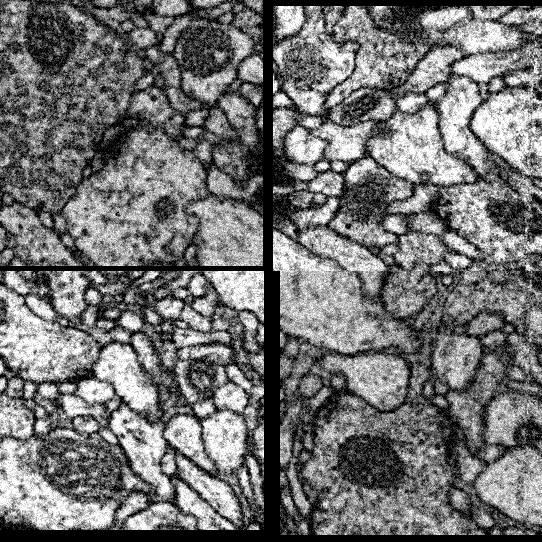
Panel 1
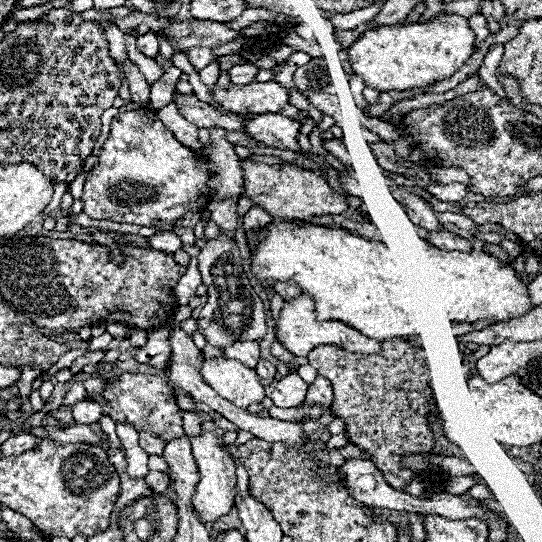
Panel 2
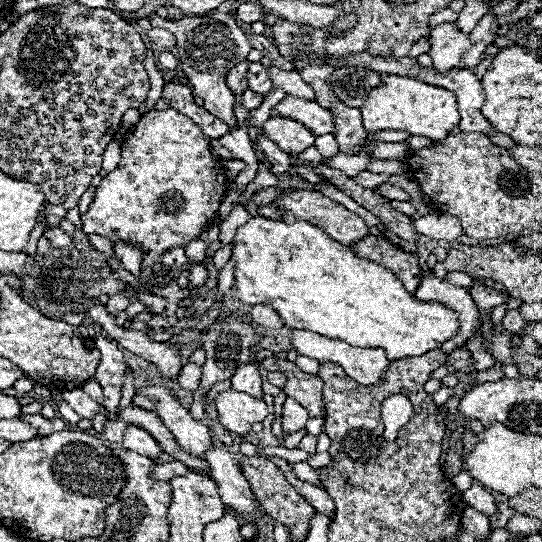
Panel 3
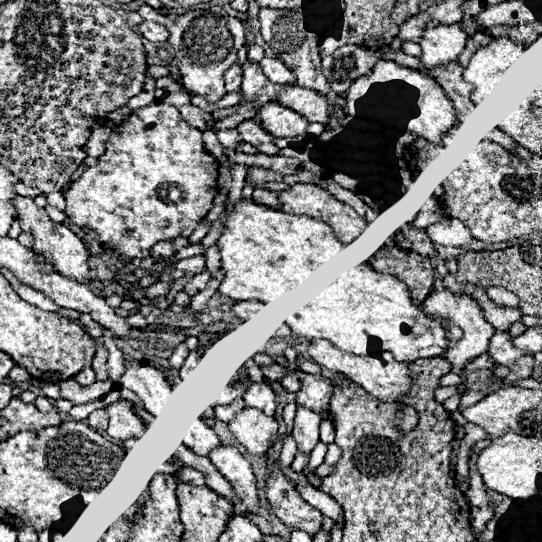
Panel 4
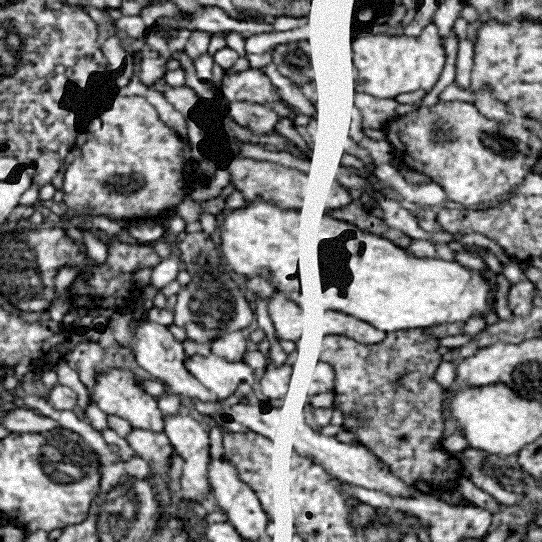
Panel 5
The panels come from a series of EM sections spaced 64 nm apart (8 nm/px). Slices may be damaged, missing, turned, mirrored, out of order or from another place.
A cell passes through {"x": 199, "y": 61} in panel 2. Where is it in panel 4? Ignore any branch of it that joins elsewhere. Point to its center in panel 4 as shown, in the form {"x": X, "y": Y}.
{"x": 233, "y": 77}

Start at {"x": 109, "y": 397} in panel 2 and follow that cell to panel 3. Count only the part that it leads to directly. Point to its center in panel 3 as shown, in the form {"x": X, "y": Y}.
{"x": 147, "y": 420}

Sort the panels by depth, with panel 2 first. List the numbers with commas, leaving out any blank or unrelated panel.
2, 5, 3, 4, 1

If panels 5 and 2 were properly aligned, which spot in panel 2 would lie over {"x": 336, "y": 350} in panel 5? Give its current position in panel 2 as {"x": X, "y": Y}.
{"x": 333, "y": 361}

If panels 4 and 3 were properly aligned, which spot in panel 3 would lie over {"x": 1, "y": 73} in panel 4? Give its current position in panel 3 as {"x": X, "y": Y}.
{"x": 13, "y": 84}

